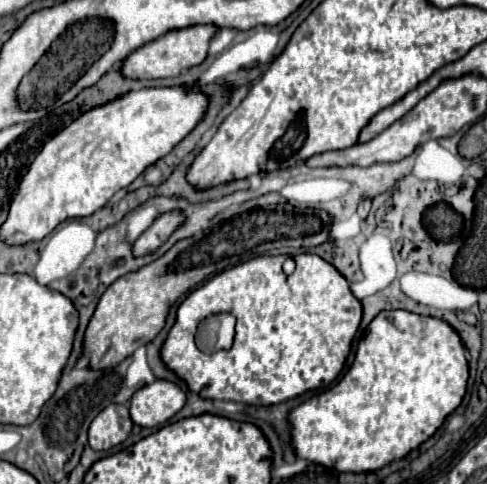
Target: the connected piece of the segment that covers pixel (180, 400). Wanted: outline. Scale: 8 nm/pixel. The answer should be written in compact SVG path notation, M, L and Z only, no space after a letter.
M156 379L130 399L132 421L142 427L158 427L172 419L186 405L186 393L172 381Z

